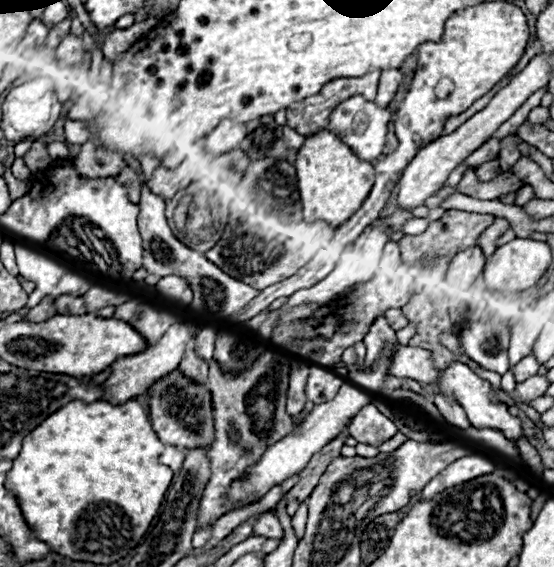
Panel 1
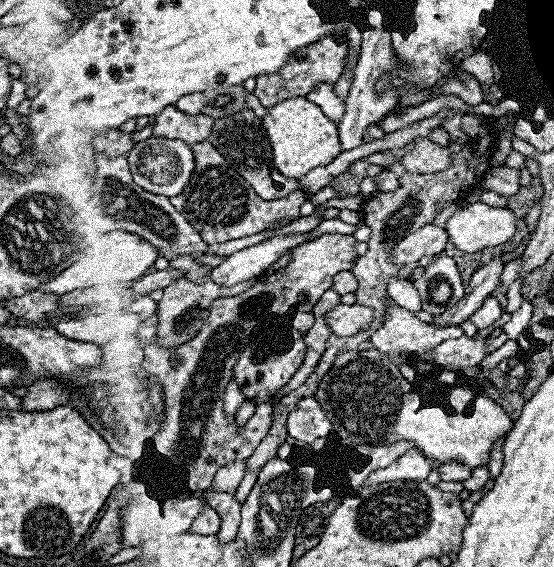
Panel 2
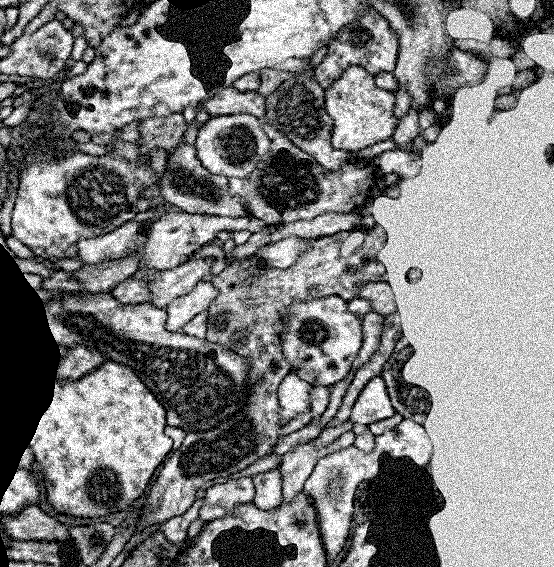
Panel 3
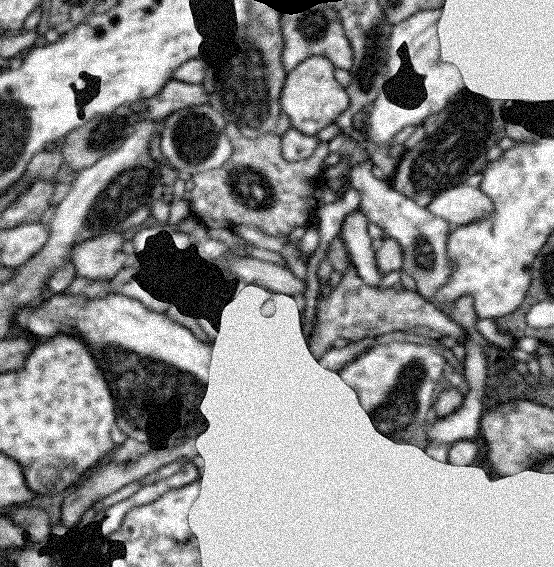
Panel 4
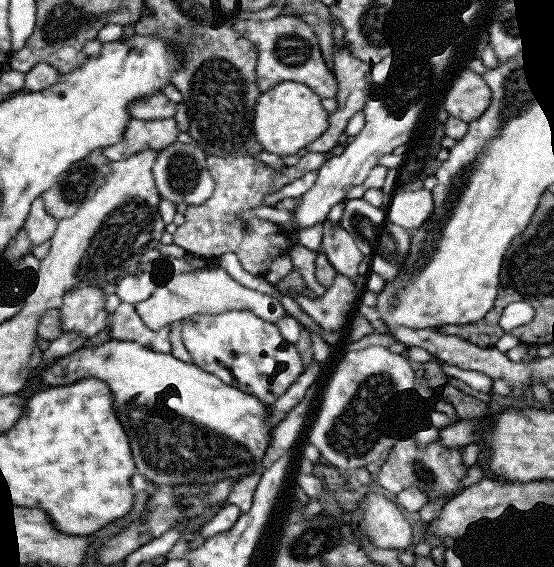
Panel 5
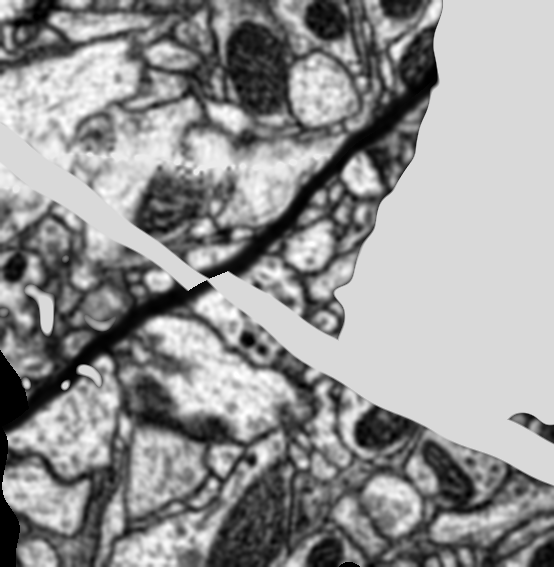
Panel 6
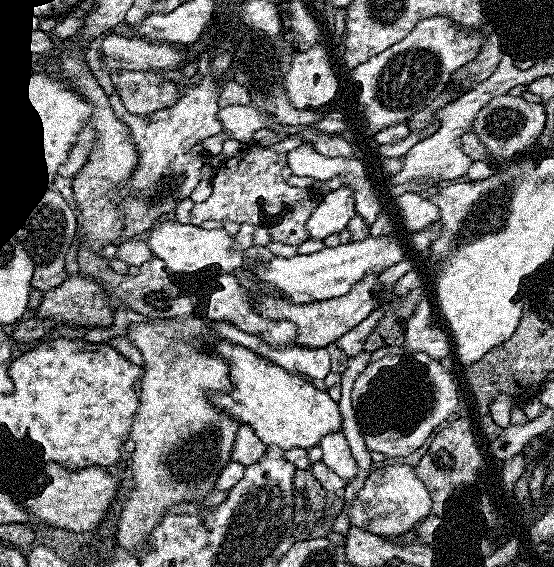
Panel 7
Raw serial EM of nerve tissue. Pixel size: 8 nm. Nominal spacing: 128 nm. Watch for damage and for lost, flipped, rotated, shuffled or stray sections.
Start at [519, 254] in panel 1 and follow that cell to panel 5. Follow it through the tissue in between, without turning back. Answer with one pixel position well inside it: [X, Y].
[409, 210]

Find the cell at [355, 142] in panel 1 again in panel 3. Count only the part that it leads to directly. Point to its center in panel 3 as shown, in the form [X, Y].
[385, 80]

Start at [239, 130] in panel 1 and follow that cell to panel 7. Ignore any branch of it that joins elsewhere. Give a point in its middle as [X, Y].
[132, 54]

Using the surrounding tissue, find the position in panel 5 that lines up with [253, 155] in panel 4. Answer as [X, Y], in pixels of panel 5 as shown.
[239, 187]

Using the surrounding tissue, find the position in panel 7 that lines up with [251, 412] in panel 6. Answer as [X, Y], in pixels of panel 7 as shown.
[268, 411]

